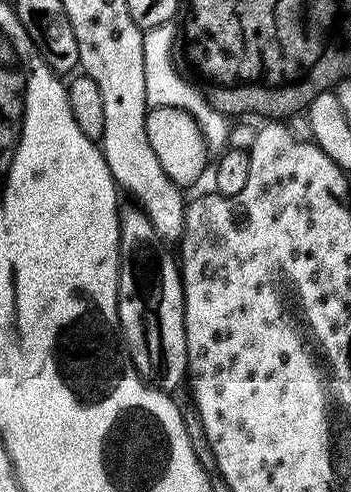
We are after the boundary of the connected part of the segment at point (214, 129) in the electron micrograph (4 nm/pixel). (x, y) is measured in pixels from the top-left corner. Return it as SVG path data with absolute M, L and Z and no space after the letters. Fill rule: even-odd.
M172 24L160 25L144 30L143 33L143 75L147 79L147 99L150 106L162 105L163 107L181 108L189 112L198 123L201 133L205 139L205 144L209 147L214 145L224 146L225 140L229 137L230 122L227 117L215 111L207 105L200 88L196 89L183 74L177 70L175 59L175 42L178 40L179 33ZM173 40L174 45L173 45ZM174 47L174 53L173 53Z

